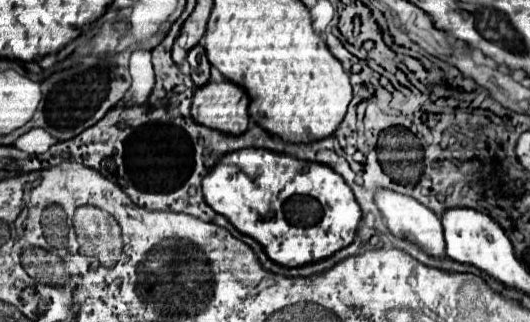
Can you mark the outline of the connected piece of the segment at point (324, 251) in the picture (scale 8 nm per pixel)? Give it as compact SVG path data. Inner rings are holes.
M242 148L228 152L212 166L202 180L202 194L210 208L224 214L242 234L258 240L266 254L280 266L302 266L332 256L336 250L348 246L354 240L362 212L360 206L344 182L330 166L320 162L298 160L288 154L278 154L266 148Z

